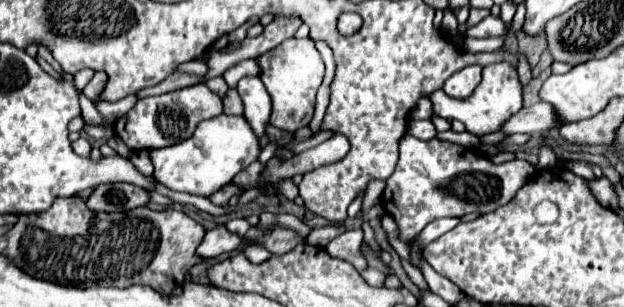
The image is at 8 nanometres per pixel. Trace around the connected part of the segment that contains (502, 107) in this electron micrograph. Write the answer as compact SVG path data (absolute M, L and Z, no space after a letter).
M501 61L497 65L487 65L483 69L483 81L475 87L475 91L467 99L453 99L443 89L431 93L433 101L433 113L441 115L445 119L459 119L465 123L469 133L483 135L499 131L499 127L521 109L523 103L523 85L519 81L517 69L509 65L507 61Z

